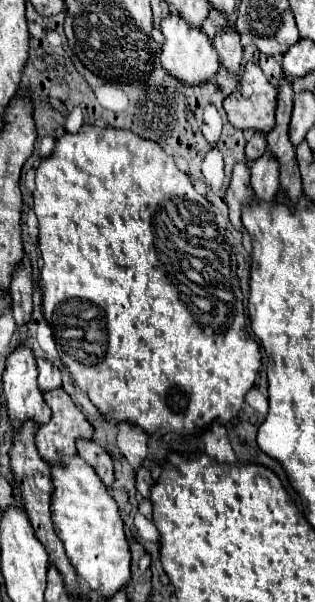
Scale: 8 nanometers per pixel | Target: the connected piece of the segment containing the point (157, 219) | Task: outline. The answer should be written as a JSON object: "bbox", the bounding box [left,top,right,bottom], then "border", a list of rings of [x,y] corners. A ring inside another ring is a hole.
{"bbox":[32,125,260,433],"border":[[[82,125],[78,133],[66,131],[56,139],[52,155],[46,157],[36,169],[36,189],[32,197],[40,223],[40,251],[44,259],[38,281],[44,295],[44,317],[52,329],[60,359],[68,365],[76,385],[88,393],[96,409],[102,415],[110,415],[116,423],[136,423],[146,433],[192,433],[196,429],[210,427],[212,423],[232,421],[244,403],[244,395],[252,389],[256,373],[260,371],[260,345],[250,335],[250,325],[244,315],[244,297],[236,275],[234,237],[216,223],[210,201],[194,189],[190,177],[174,163],[174,157],[168,155],[156,141],[142,139],[132,131]]]}

